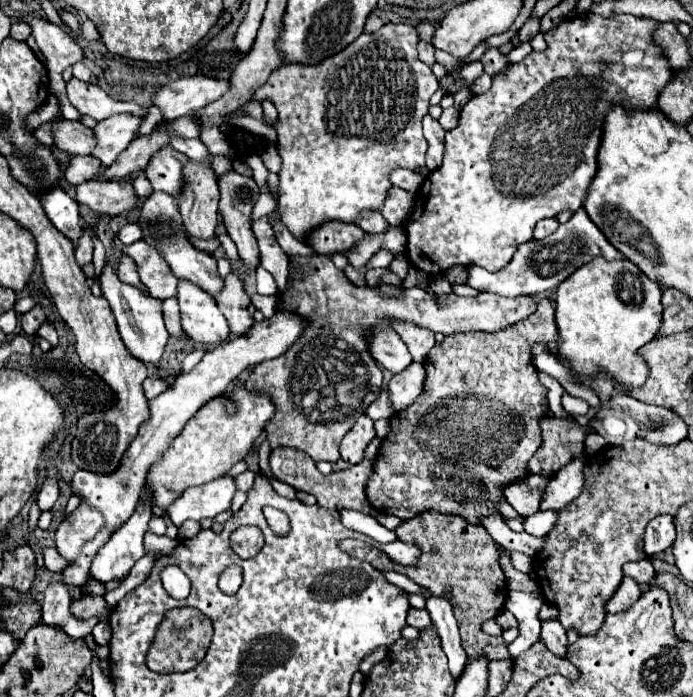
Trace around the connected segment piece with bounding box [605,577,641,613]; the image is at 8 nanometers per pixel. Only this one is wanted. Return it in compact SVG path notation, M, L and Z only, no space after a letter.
M623 577L621 585L615 589L613 597L605 603L605 609L607 613L619 613L619 611L625 611L629 609L637 599L639 599L639 585L633 583L633 579L629 577Z

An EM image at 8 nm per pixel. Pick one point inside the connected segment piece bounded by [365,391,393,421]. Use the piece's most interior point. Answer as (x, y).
(379, 409)

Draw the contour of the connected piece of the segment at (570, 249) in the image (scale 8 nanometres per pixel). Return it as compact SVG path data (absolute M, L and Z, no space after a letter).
M581 207L575 211L575 215L565 225L559 225L559 229L553 235L549 235L547 239L543 239L543 241L531 239L529 243L523 243L517 249L511 263L507 267L503 267L501 271L489 273L481 267L469 267L469 285L477 291L487 291L487 293L505 295L505 297L537 295L541 291L555 289L561 281L565 281L579 267L591 263L595 257L605 257L607 261L625 259L625 255L621 251L617 251L605 239L605 235L601 235L597 225L591 223L591 219L585 215L585 209Z

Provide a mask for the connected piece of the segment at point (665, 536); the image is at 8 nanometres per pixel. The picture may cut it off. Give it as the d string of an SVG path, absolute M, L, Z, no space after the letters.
M659 515L653 519L647 529L645 529L645 539L643 539L643 551L647 557L653 557L667 547L673 545L673 517L669 515Z

